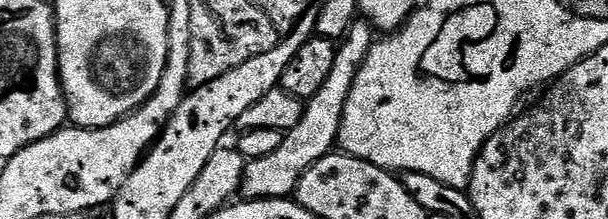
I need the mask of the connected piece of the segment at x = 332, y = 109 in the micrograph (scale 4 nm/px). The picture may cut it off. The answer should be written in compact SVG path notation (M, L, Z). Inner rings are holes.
M357 20L348 29L348 34L336 46L336 55L334 56L334 65L330 68L330 76L326 76L322 88L318 88L316 95L304 102L302 120L298 120L298 124L294 124L294 128L290 128L285 133L282 144L278 144L278 149L275 152L270 152L270 156L253 158L247 163L239 189L239 193L245 199L291 199L305 172L314 164L318 164L318 160L333 153L340 137L342 116L346 112L346 100L350 96L354 76L358 76L358 68L366 60L373 41L374 27L367 20Z

